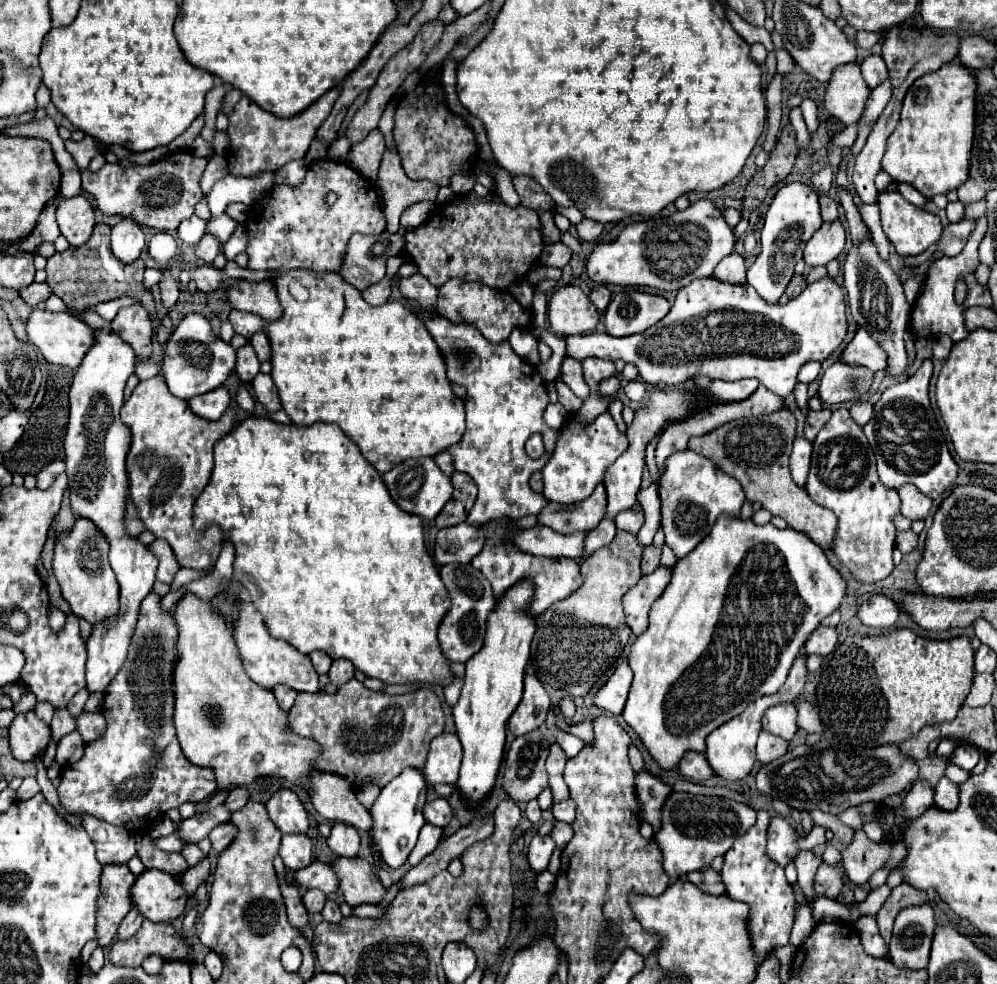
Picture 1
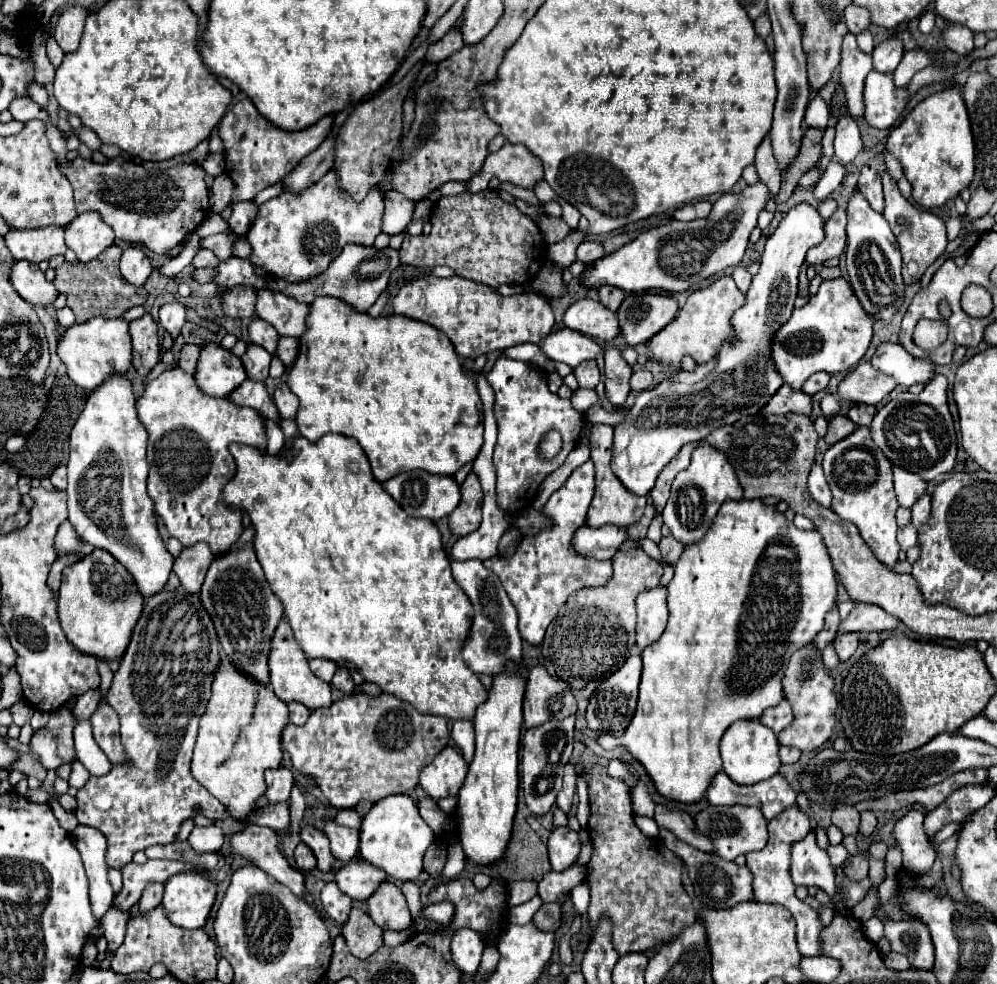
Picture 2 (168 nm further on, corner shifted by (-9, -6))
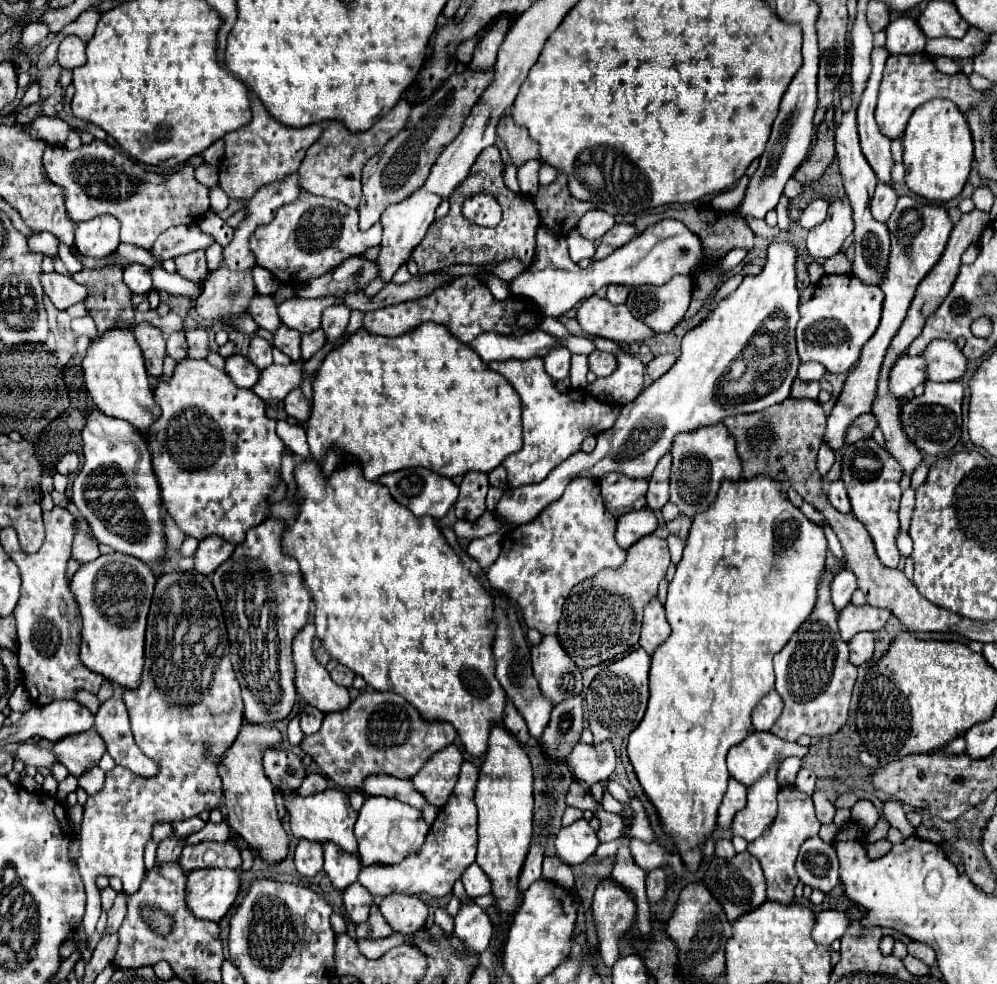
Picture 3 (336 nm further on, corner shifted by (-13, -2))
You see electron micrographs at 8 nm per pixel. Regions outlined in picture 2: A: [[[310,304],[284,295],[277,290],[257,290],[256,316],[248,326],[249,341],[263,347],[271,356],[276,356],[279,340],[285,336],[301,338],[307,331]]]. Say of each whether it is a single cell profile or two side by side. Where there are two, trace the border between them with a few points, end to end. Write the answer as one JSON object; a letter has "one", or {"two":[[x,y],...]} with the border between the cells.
{"A":{"two":[[256,316],[266,320],[281,335]]}}

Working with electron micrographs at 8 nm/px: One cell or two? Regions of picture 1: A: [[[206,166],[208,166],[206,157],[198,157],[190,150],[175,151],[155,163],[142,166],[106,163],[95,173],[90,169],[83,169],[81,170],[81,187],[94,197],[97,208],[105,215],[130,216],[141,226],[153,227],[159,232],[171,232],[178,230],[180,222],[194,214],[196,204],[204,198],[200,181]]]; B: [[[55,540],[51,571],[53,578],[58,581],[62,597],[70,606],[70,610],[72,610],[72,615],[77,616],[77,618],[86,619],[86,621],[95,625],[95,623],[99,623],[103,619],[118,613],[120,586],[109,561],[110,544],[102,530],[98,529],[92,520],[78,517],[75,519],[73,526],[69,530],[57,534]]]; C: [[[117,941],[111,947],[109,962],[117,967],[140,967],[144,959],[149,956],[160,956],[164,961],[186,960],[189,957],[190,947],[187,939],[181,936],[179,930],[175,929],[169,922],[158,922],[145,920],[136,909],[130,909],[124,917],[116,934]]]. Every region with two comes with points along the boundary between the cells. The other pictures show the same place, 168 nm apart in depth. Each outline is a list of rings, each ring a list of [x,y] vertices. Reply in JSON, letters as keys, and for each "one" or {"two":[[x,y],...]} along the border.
{"A":"one","B":"one","C":{"two":[[144,919],[136,932],[128,940],[117,940]]}}

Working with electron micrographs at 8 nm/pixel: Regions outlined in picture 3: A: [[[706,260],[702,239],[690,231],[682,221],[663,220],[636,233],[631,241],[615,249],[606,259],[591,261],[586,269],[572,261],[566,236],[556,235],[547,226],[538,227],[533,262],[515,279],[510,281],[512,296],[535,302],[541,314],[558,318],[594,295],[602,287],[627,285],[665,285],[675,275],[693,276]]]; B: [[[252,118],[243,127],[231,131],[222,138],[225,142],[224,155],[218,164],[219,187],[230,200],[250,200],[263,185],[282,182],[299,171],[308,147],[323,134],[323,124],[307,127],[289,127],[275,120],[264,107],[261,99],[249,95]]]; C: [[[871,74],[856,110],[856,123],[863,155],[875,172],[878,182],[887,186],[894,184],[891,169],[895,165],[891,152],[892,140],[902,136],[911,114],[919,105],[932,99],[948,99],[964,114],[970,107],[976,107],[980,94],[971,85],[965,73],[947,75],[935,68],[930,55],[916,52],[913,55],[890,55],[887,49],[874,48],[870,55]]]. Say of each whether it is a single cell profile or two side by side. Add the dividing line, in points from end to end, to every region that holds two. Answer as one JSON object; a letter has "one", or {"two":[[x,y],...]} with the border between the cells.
{"A":"one","B":"one","C":{"two":[[890,55],[884,62],[873,115],[878,128],[891,140]]}}

